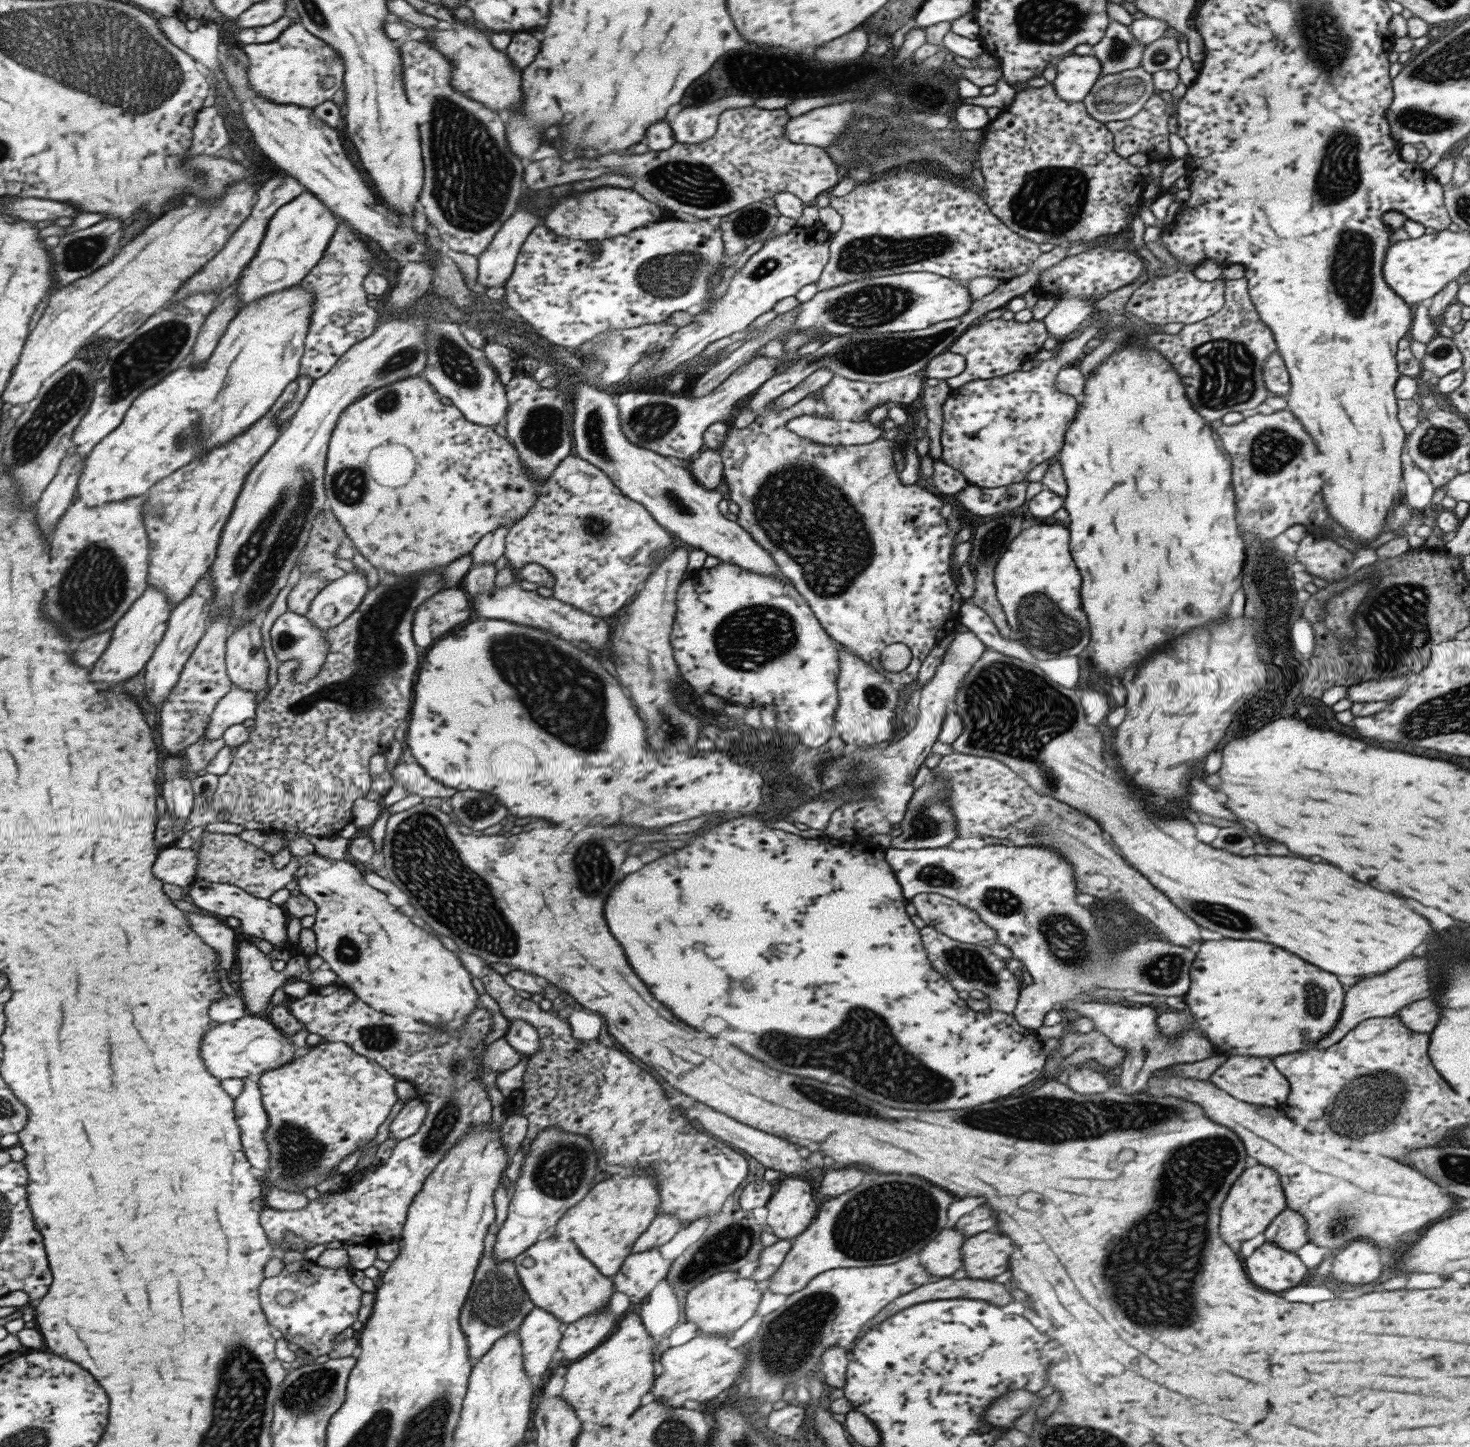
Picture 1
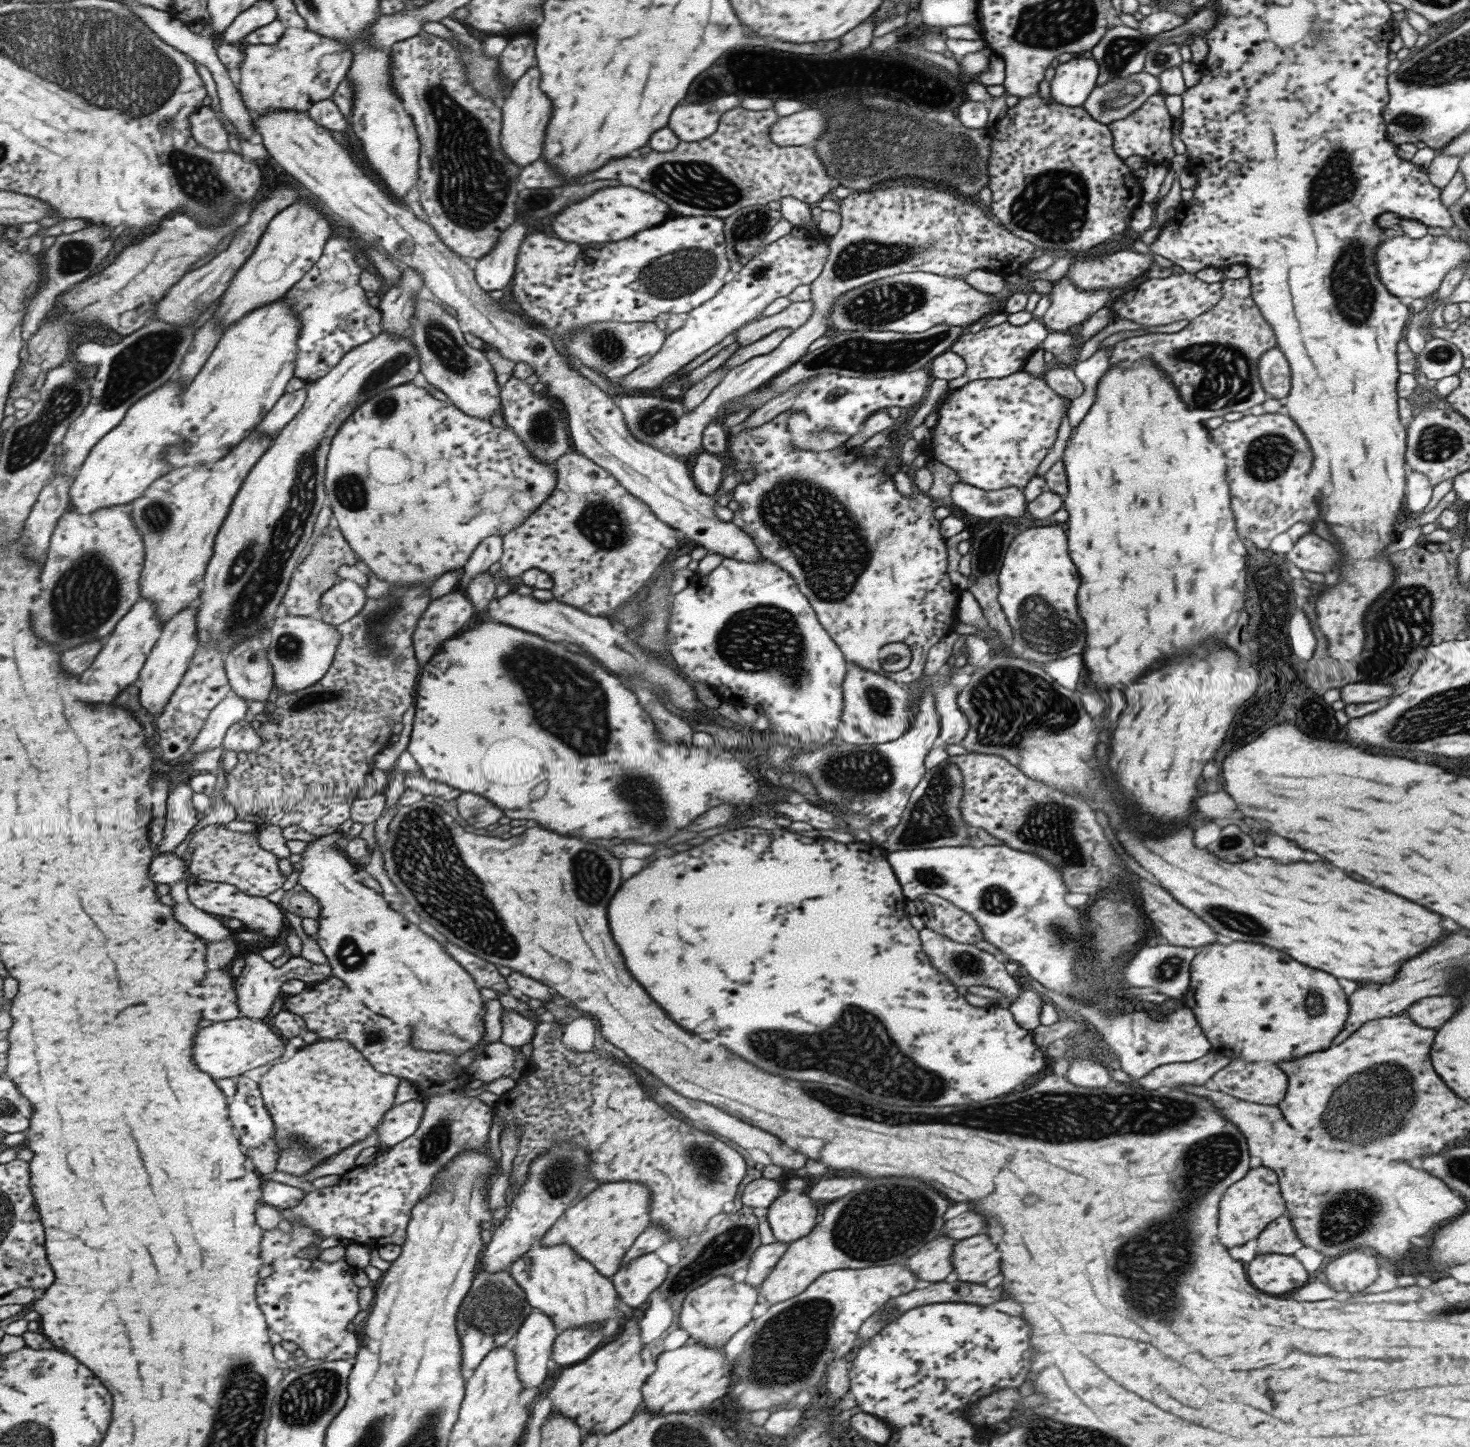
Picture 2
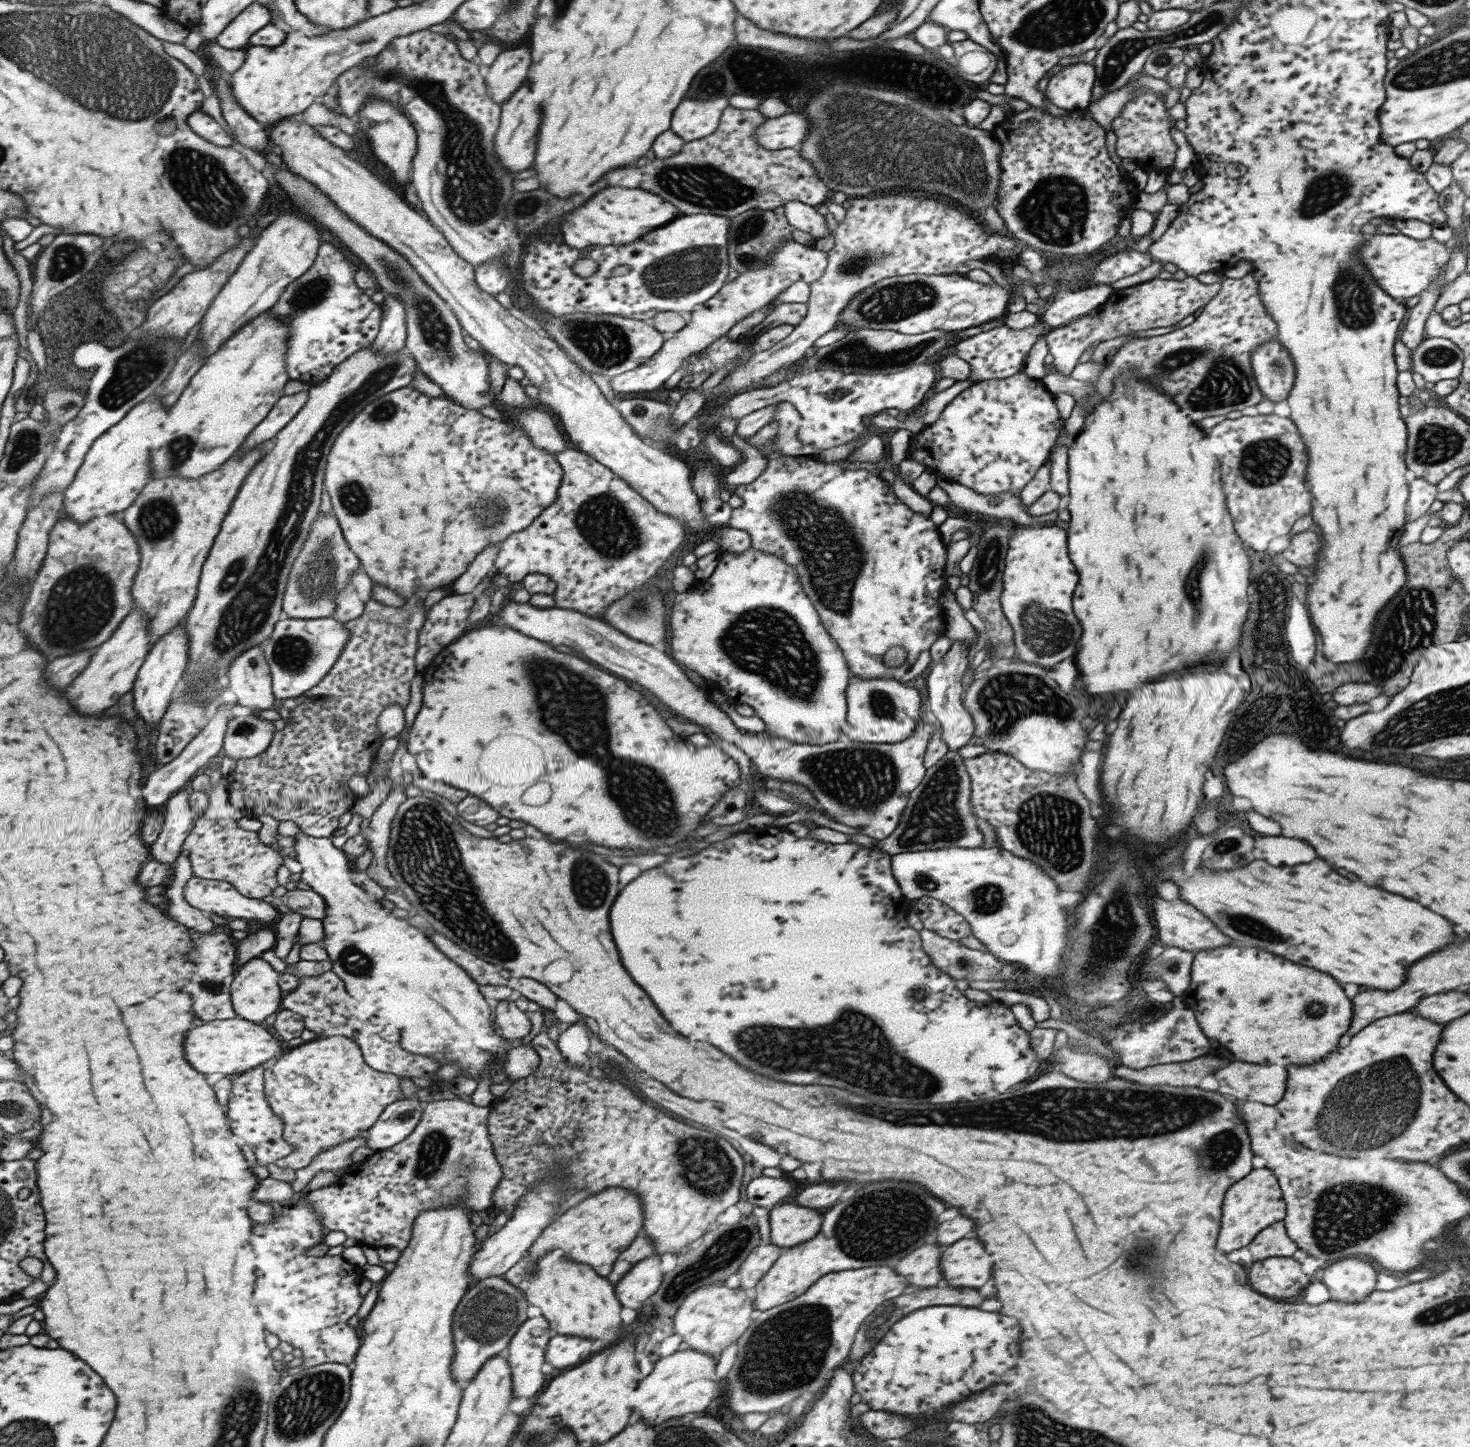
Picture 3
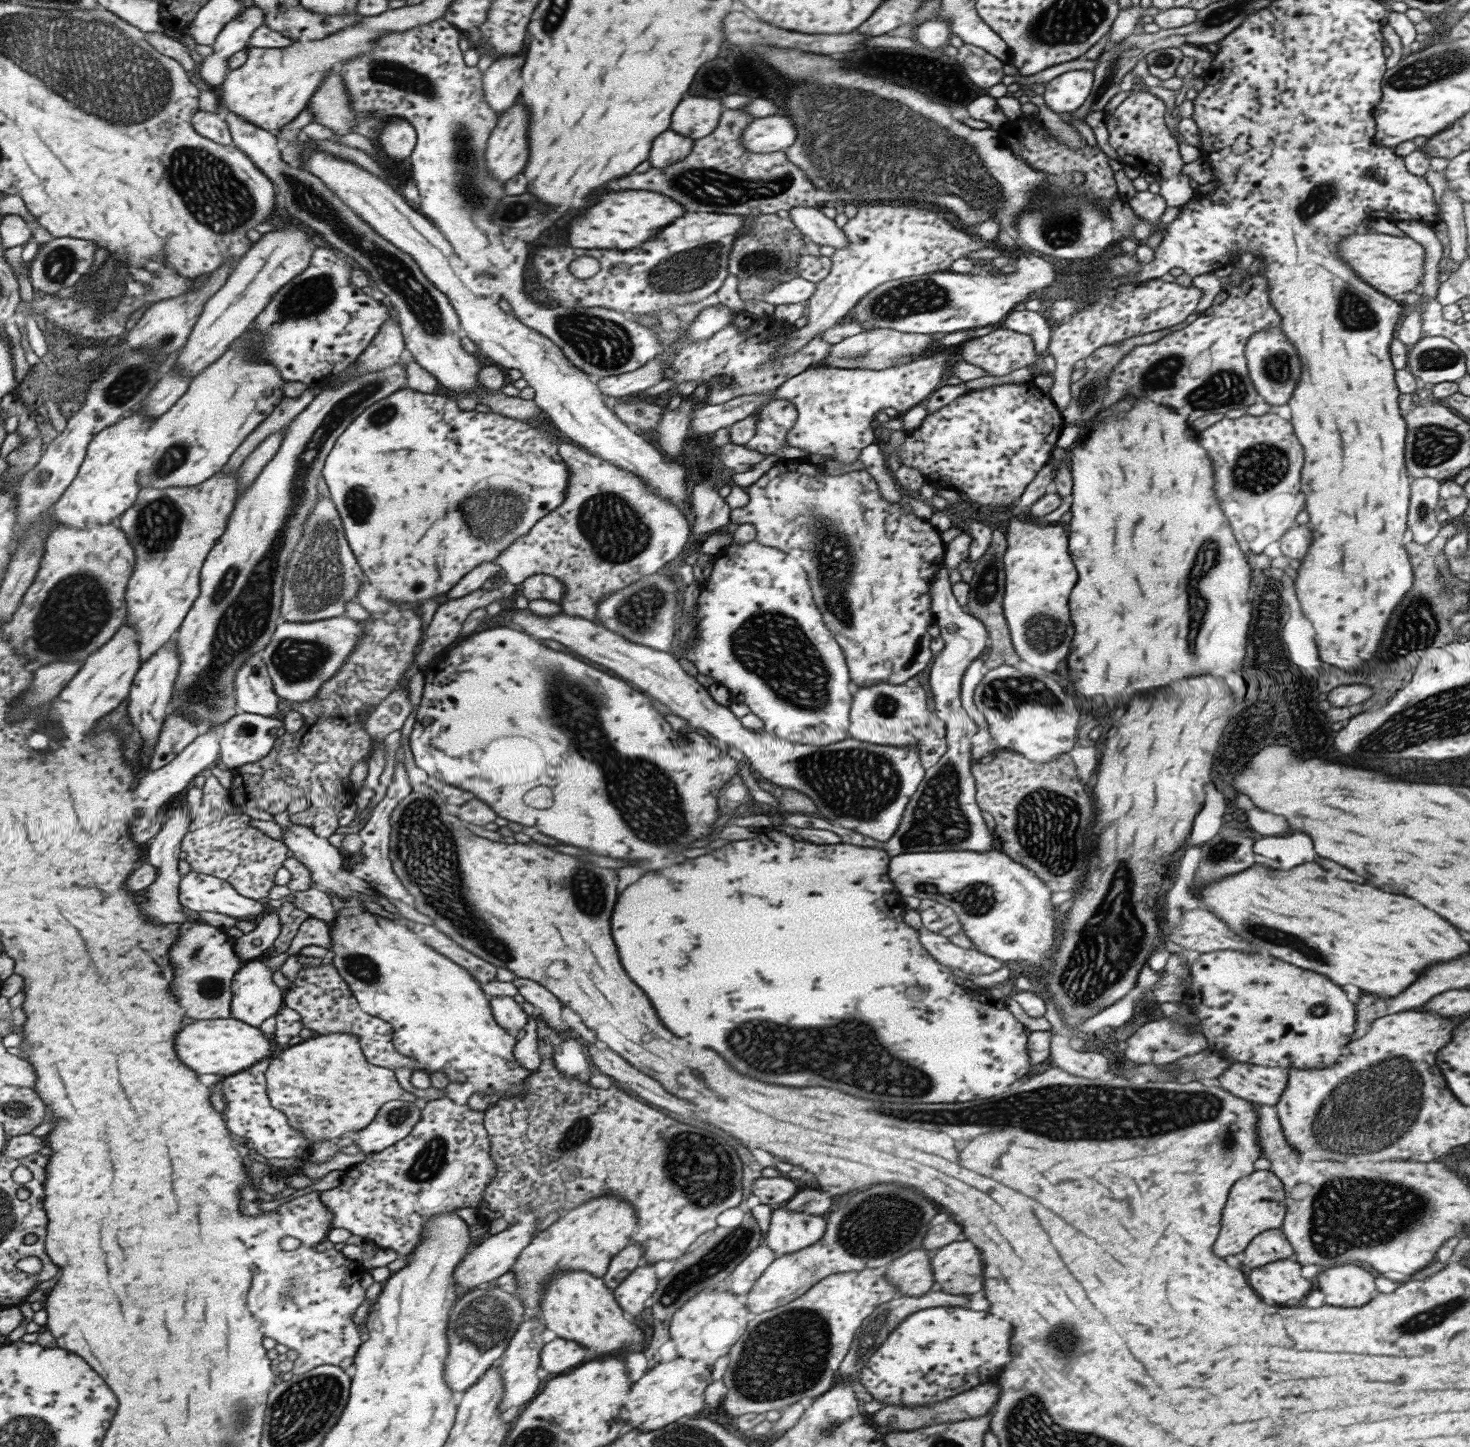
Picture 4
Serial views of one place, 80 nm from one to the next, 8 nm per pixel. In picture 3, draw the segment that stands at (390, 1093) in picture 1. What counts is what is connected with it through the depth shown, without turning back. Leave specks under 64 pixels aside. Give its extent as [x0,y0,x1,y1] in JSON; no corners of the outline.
[266,1036,403,1170]

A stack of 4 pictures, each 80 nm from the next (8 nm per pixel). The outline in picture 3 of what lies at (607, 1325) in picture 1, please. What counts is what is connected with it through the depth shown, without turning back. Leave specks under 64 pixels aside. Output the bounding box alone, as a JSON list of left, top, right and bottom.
[545,1335,597,1368]

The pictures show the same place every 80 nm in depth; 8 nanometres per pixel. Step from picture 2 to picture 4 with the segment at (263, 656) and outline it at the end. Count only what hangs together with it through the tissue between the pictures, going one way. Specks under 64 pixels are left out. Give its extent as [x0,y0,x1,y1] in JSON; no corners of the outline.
[237,654,283,717]

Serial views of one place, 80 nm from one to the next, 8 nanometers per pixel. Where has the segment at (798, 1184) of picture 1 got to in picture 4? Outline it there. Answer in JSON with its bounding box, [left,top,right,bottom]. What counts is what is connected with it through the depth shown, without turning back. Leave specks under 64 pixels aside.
[762,1207,824,1257]

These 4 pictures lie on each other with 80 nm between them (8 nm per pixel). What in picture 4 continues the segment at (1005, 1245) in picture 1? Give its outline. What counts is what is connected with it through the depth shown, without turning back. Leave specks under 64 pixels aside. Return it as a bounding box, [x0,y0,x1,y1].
[930,1239,981,1294]

